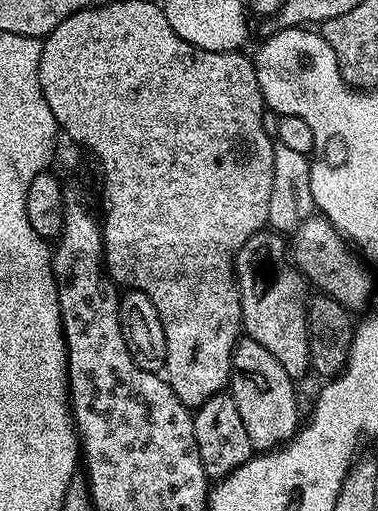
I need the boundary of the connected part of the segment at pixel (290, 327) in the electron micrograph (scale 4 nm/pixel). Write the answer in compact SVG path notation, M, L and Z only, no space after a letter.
M262 230L251 234L247 242L237 252L235 261L237 273L237 289L241 295L241 326L248 339L259 342L271 355L287 370L287 374L300 378L309 367L309 323L307 322L307 301L311 295L307 281L297 271L290 253L287 251L287 240L282 233L276 230Z

